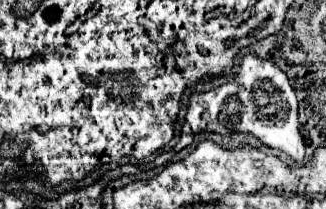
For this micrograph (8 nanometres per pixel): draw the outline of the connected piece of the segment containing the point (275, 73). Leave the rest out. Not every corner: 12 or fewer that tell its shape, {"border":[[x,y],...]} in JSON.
{"border":[[253,53],[215,91],[191,95],[181,139],[251,133],[297,163],[295,91]]}

